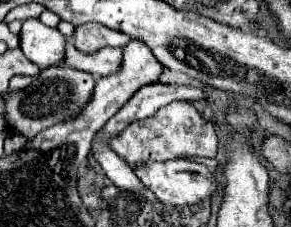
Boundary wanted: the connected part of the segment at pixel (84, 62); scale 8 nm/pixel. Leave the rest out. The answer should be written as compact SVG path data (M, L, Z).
M67 41L63 61L69 67L87 71L87 73L91 73L95 77L103 77L103 75L109 75L109 73L117 71L117 65L121 63L121 49L101 47L95 53L83 53L73 45L73 41Z

